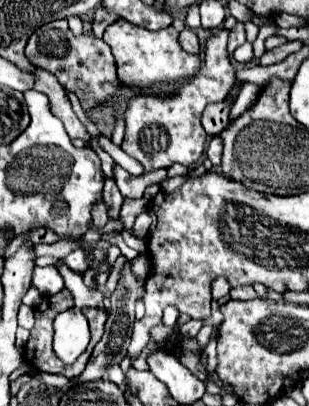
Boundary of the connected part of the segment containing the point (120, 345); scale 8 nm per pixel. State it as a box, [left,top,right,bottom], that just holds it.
[77,263,145,383]

